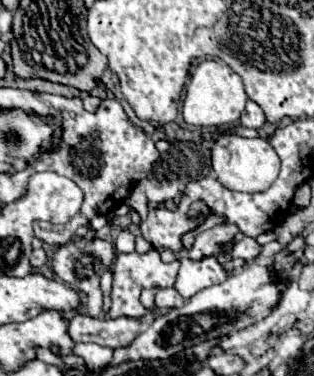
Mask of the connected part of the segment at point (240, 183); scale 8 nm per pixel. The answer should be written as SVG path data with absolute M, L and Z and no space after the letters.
M237 134L223 136L221 140L215 142L211 150L211 160L219 182L225 188L237 190L237 192L263 192L279 176L279 156L275 154L273 146L263 138L249 140Z

